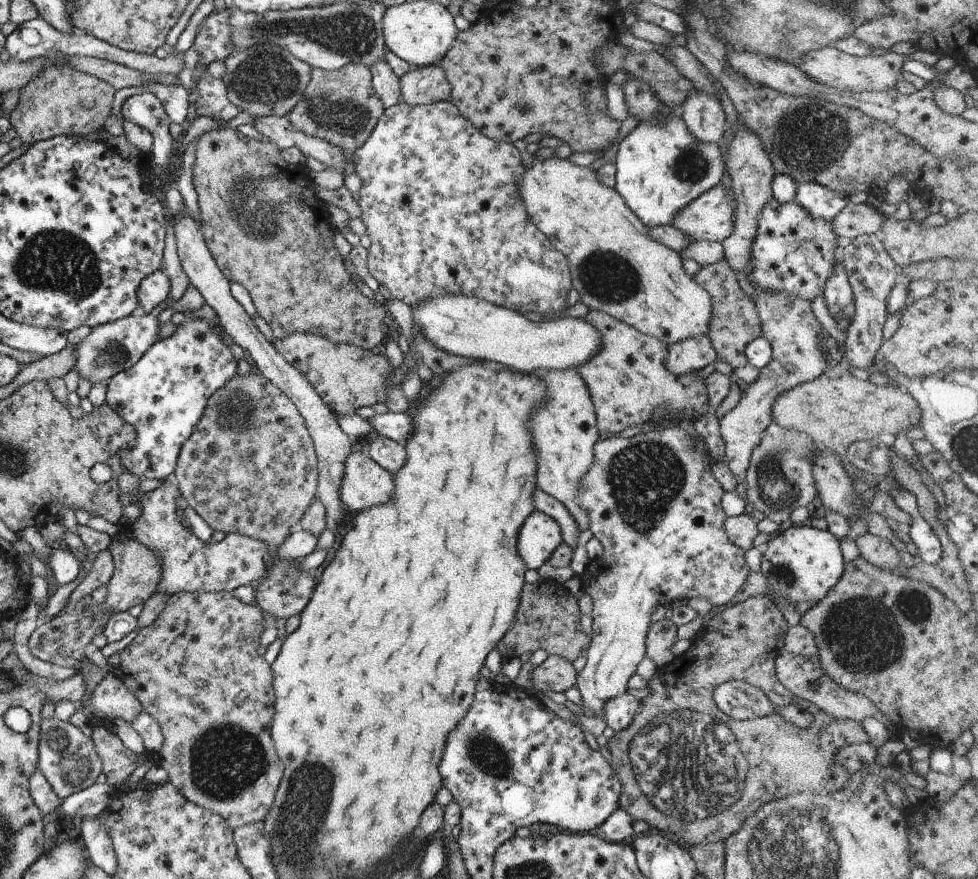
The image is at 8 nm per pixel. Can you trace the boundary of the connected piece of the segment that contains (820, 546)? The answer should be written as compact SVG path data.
M807 523L793 524L771 536L761 549L759 572L765 576L775 596L781 596L795 605L815 602L823 598L843 574L845 556L841 549L839 540L831 532L811 527Z

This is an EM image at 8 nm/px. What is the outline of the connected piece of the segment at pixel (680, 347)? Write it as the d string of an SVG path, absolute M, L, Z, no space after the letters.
M701 334L701 336L693 336L681 342L669 344L663 366L671 374L679 376L701 371L704 366L715 360L717 360L716 352L709 337Z

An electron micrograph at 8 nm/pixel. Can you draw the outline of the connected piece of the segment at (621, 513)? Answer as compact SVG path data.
M664 425L660 427L651 427L644 432L627 438L604 438L593 444L593 462L589 466L588 472L583 474L581 482L579 482L579 494L577 494L577 506L586 510L587 520L589 520L589 530L593 537L597 538L603 546L601 558L599 558L599 568L601 568L601 578L605 580L603 584L607 586L593 586L584 590L585 593L591 596L592 609L590 612L591 636L587 652L585 652L586 662L581 672L576 674L576 688L580 694L582 707L589 708L594 716L601 716L601 708L603 704L614 696L625 693L627 680L635 674L637 664L645 658L645 644L647 629L649 628L649 616L653 612L655 606L668 605L676 600L688 600L689 598L705 598L711 606L721 606L731 601L731 598L737 594L746 578L749 576L749 568L745 564L744 551L731 544L724 531L724 520L726 519L725 513L721 510L721 496L723 490L717 483L710 471L712 460L706 459L703 456L704 452L697 450L698 445L702 444L700 438L695 439L689 436L681 426Z

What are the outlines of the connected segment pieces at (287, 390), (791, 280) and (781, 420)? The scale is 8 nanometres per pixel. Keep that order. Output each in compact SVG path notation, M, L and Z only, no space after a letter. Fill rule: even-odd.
M183 206L181 214L172 217L173 230L176 242L176 253L180 260L181 268L188 278L188 282L201 294L207 306L210 306L218 318L221 329L233 340L239 348L249 354L256 364L261 375L271 384L274 384L293 404L303 417L305 428L311 437L314 452L316 454L316 466L318 472L316 498L325 507L325 522L333 534L337 534L342 519L348 513L348 509L339 500L339 484L343 478L343 464L347 456L351 454L352 438L348 437L337 424L336 415L330 410L321 397L313 390L313 387L297 368L287 364L285 359L275 347L267 342L263 334L251 321L245 310L237 303L229 292L231 284L217 268L209 249L205 246L203 235L200 231L199 221L189 216L189 210Z
M769 198L759 212L757 230L751 240L751 248L749 248L751 268L747 272L747 280L754 288L763 288L767 292L777 292L777 294L789 294L791 298L812 302L816 296L823 294L825 282L833 274L833 266L839 257L839 243L833 234L831 220L809 216L795 200L779 204L777 200Z
M837 356L834 363L826 368L815 380L803 382L787 392L782 392L775 398L770 410L772 422L785 430L794 430L809 437L816 446L828 450L838 458L842 458L845 450L852 442L873 440L881 434L897 436L901 430L905 432L917 426L920 422L921 412L918 404L905 392L895 385L871 384L867 379L860 380L849 373L846 363Z

